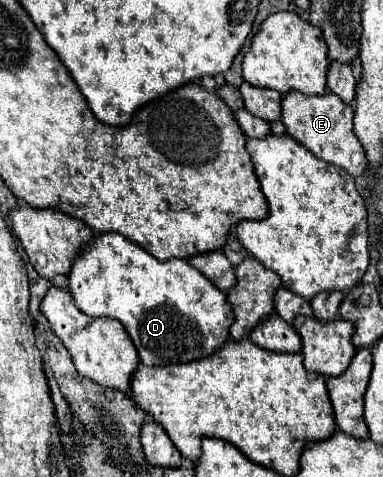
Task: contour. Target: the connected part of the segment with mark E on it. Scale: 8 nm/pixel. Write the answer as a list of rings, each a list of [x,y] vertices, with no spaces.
[[[297,90],[283,96],[283,116],[281,122],[287,128],[287,134],[293,136],[299,144],[303,144],[307,150],[311,150],[317,158],[343,168],[353,178],[361,176],[367,168],[367,156],[353,134],[353,108],[347,106],[347,114],[343,116],[343,100],[337,98],[337,94],[327,92],[323,96],[305,96]]]

